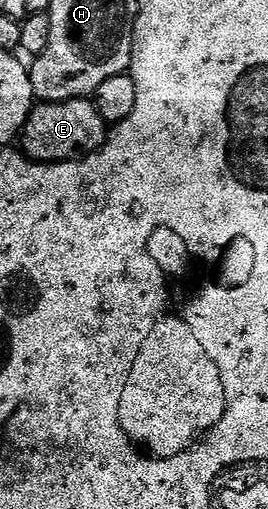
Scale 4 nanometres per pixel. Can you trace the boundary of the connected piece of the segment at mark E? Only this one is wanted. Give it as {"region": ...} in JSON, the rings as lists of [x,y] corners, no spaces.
{"region":[[[92,98],[68,99],[62,103],[41,101],[29,112],[25,127],[19,133],[19,147],[25,158],[34,163],[65,163],[98,151],[106,138],[107,124],[99,117]]]}

